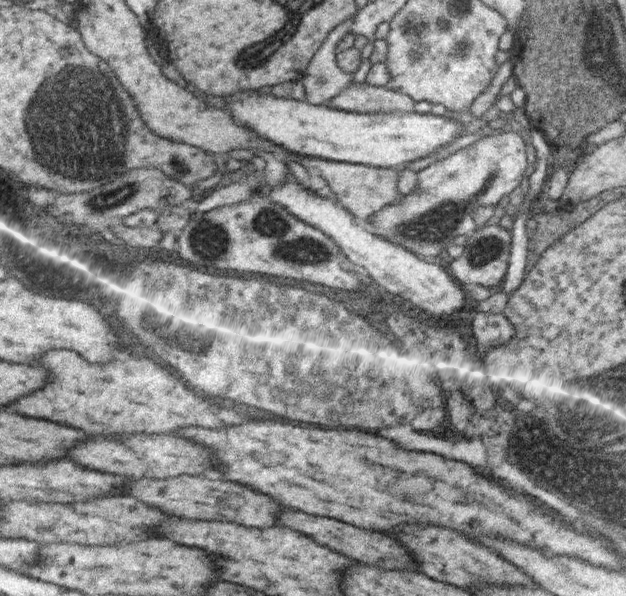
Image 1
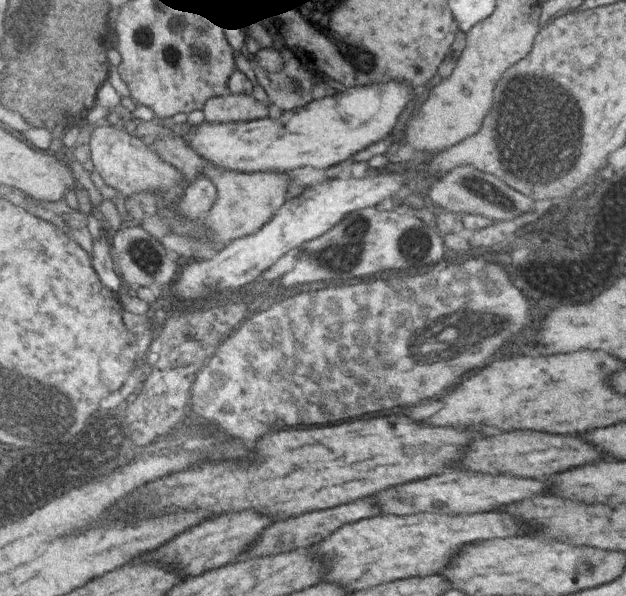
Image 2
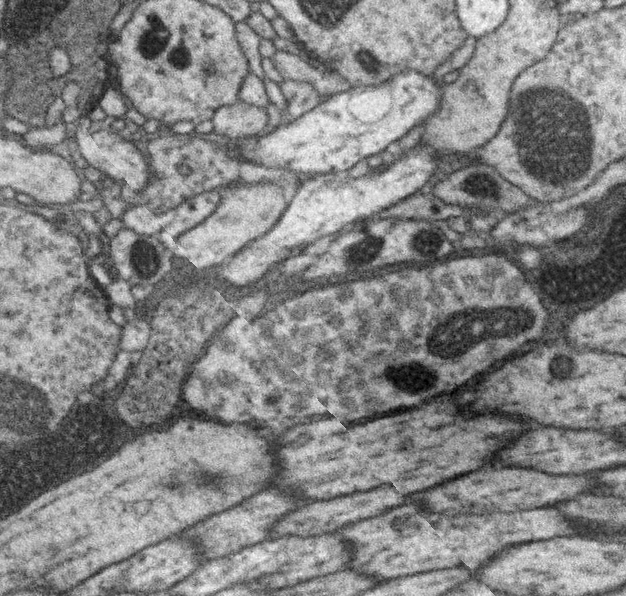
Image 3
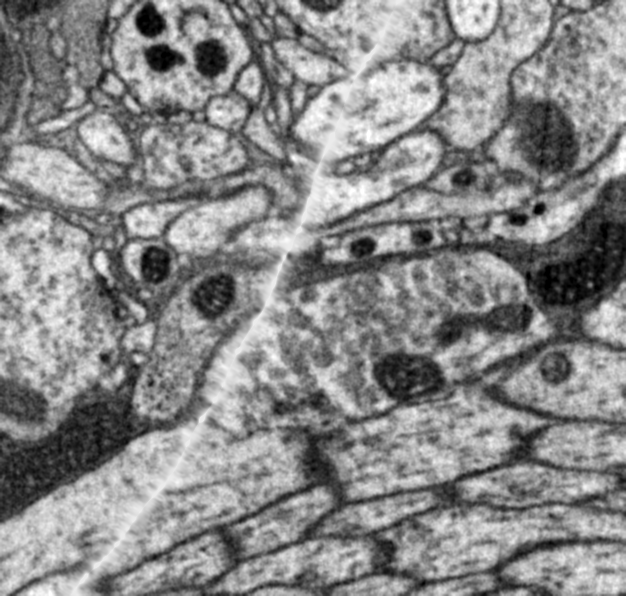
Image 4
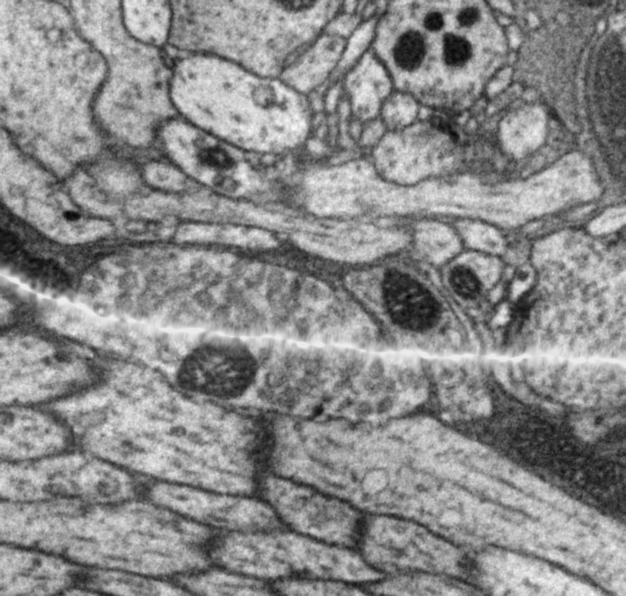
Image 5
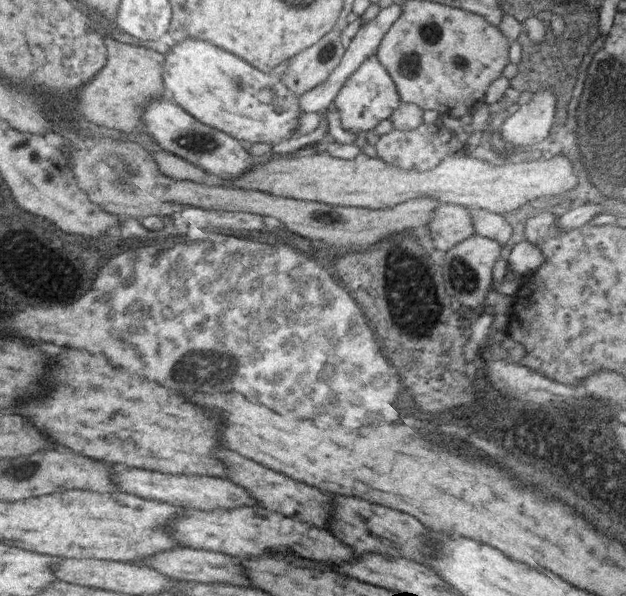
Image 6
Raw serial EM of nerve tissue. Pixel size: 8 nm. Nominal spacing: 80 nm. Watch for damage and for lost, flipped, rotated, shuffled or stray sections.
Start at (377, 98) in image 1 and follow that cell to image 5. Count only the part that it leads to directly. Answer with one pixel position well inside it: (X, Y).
(399, 111)

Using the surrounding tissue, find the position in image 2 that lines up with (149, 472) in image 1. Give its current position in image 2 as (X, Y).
(480, 474)

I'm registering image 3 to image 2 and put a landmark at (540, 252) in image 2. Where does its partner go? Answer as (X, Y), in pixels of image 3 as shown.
(550, 255)

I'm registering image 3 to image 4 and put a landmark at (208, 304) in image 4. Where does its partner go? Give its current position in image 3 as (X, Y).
(200, 303)

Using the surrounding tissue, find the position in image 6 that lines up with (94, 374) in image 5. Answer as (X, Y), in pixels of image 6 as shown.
(95, 380)

